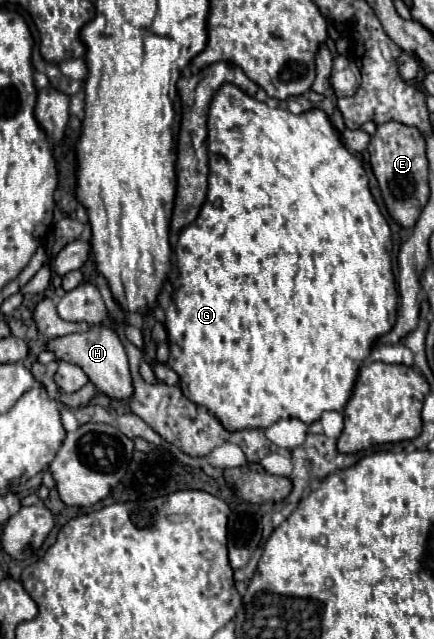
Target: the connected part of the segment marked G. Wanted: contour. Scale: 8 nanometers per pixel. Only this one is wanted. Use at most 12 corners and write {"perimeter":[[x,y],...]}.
{"perimeter":[[225,83],[167,365],[227,431],[343,411],[391,229],[319,109]]}

